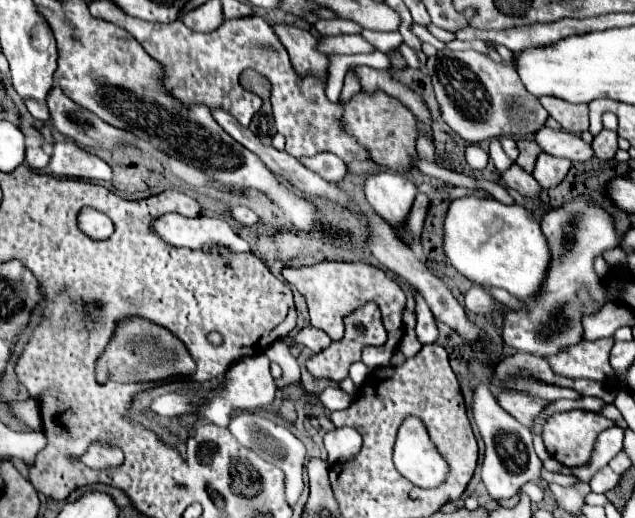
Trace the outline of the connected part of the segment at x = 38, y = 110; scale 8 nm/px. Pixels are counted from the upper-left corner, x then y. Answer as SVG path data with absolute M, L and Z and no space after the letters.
M27 99L25 105L27 105L27 109L29 109L39 121L49 121L49 109L47 109L45 105L41 105L41 103L33 101L33 99Z

